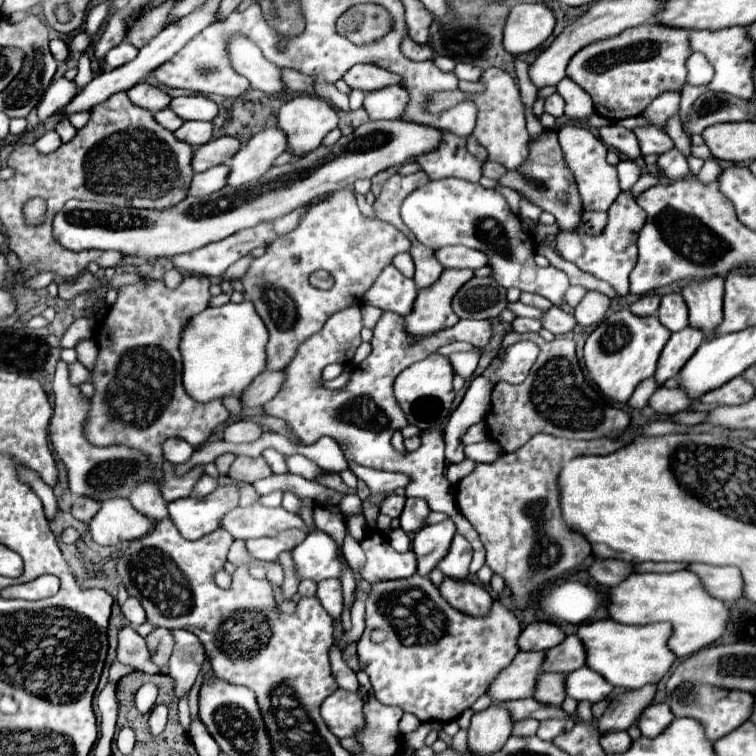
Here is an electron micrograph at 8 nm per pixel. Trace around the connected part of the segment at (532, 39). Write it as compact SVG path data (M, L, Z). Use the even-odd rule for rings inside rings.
M519 4L513 6L505 30L503 30L503 48L513 54L531 52L527 48L539 48L553 32L555 16L543 4Z

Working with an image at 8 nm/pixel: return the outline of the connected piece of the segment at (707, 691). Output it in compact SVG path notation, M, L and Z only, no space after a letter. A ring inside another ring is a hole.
M695 686L695 704L685 706L673 702L671 708L677 718L689 716L699 720L707 732L707 738L715 742L719 740L719 736L729 734L751 716L753 694L711 686Z

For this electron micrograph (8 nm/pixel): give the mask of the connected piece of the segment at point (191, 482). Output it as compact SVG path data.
M169 462L163 464L163 472L165 472L165 484L161 486L161 494L165 498L165 502L173 502L173 500L179 500L179 498L187 498L191 496L197 480L205 474L205 468L203 466L195 466L191 472L187 472L183 478L177 478L173 474L173 468Z

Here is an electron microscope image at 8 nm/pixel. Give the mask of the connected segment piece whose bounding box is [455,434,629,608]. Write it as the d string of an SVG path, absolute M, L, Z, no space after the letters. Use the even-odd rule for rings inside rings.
M537 434L525 446L511 454L503 454L493 464L477 464L475 470L457 484L457 506L479 532L487 550L487 566L503 576L519 608L529 604L531 592L541 584L557 580L557 576L581 564L591 554L587 538L567 528L561 516L557 478L563 464L583 454L611 454L627 444L629 442L609 438L567 440Z

